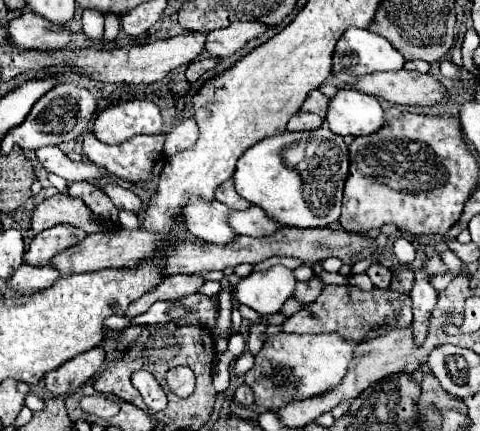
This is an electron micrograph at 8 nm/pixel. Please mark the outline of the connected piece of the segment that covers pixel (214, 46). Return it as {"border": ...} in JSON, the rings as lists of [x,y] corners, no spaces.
{"border":[[[236,21],[236,23],[230,23],[228,27],[224,29],[216,29],[216,31],[210,31],[208,33],[208,41],[206,41],[206,51],[212,55],[212,57],[230,57],[234,55],[236,51],[244,49],[248,41],[260,37],[268,27],[260,21]]]}

